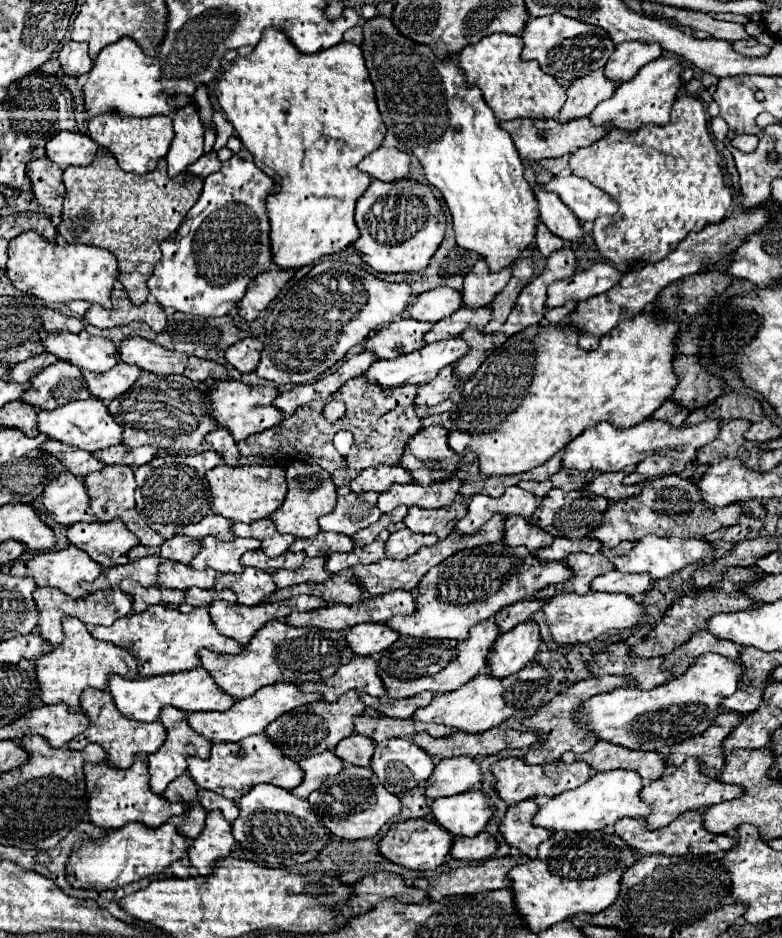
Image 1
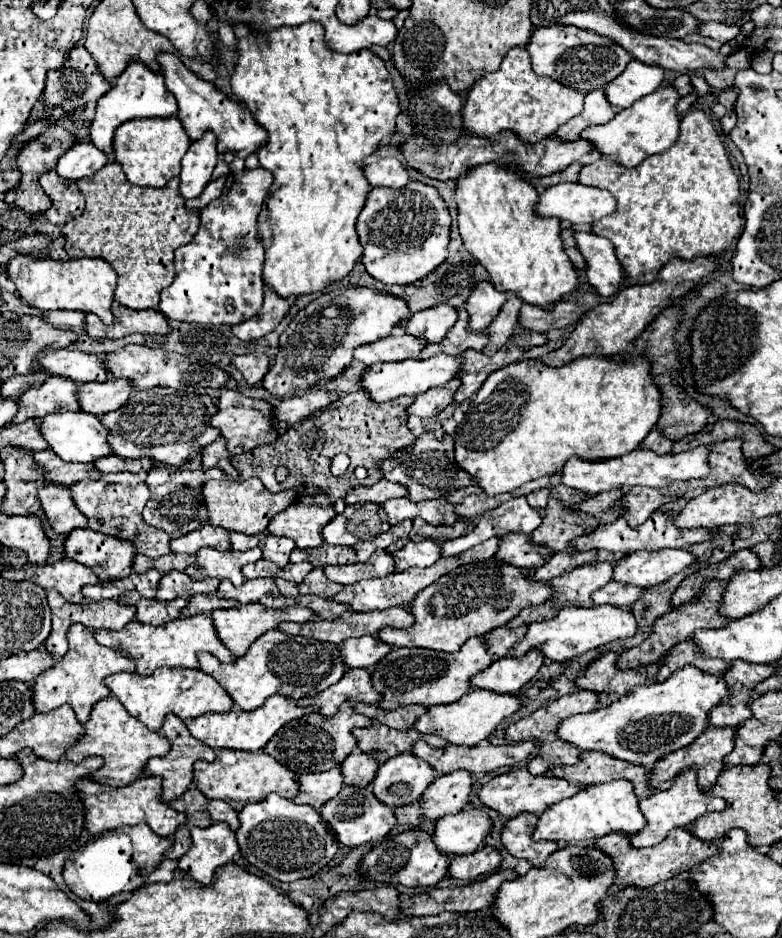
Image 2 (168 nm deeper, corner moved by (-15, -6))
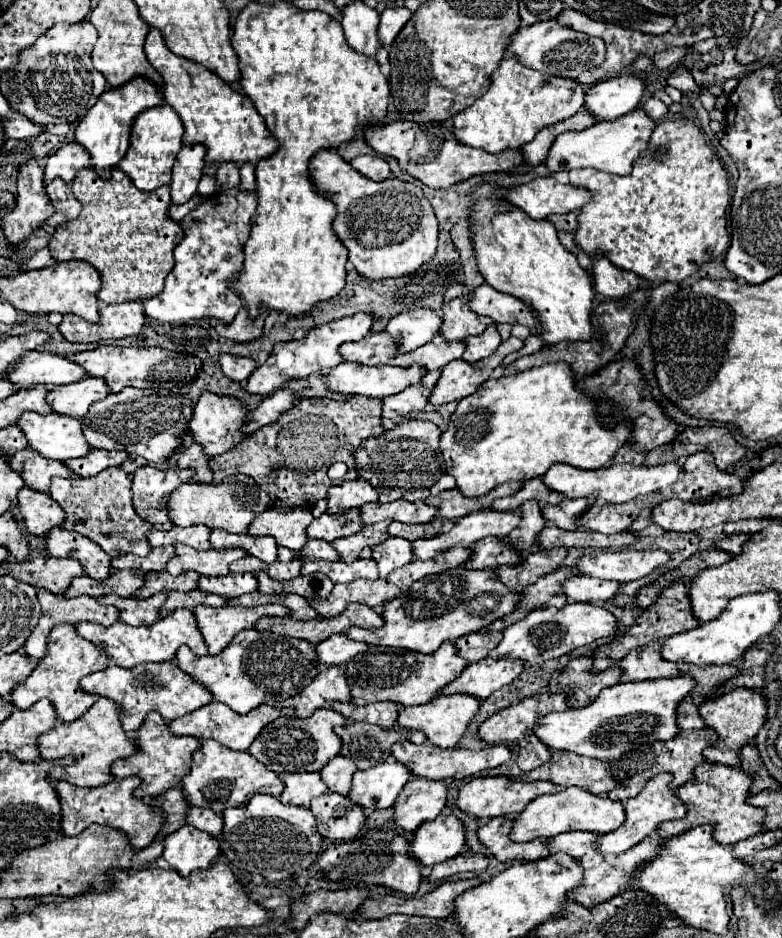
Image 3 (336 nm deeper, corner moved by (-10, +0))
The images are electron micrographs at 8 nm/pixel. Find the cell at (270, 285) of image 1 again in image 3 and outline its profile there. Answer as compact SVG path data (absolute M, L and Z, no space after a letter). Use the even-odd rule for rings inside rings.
M242 308L230 324L214 322L214 330L220 336L224 336L228 340L234 340L234 342L252 342L252 340L262 336L262 326L264 326L264 318L266 316L268 316L268 312L264 312L256 322L252 322L248 318L248 310Z

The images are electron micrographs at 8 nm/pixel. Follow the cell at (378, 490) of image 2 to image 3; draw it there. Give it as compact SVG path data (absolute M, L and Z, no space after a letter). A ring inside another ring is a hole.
M358 478L352 482L330 486L326 502L328 502L326 508L328 514L340 514L348 508L360 508L366 502L378 502L378 492L368 482L362 482Z

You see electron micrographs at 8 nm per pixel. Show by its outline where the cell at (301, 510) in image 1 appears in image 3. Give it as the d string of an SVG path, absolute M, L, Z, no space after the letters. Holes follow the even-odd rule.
M268 508L248 526L250 536L272 536L278 546L300 550L306 544L306 528L312 522L308 508Z

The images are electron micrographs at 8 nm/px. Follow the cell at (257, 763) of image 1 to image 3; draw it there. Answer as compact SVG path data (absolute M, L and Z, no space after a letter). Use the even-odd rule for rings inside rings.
M202 740L202 746L194 752L194 762L190 774L182 780L182 792L186 794L186 802L198 808L210 808L216 814L222 814L226 808L246 804L254 794L270 794L280 796L284 790L282 780L262 766L248 752L232 752L216 740Z

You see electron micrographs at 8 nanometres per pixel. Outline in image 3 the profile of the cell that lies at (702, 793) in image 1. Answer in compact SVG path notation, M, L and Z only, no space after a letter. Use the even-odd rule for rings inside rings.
M658 774L654 778L648 780L648 784L644 786L644 790L636 796L636 798L630 798L624 802L624 810L626 810L626 820L624 824L610 832L610 834L604 834L598 838L596 842L596 850L598 852L614 852L614 854L620 854L636 844L640 844L644 838L648 838L648 834L652 834L660 822L666 822L666 820L678 820L686 814L686 806L682 804L682 800L678 800L674 796L674 792L670 792L668 784L672 780L672 774Z

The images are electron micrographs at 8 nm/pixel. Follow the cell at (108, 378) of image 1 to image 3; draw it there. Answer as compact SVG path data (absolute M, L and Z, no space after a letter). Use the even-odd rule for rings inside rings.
M84 378L74 384L52 386L48 390L46 402L52 406L52 412L64 414L70 418L82 418L92 402L108 396L108 386L102 378Z

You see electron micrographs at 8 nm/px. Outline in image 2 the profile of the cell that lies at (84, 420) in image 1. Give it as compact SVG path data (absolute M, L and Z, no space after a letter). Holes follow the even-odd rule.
M59 412L45 416L41 422L41 434L49 442L51 450L65 462L95 462L103 456L111 454L111 446L107 444L109 430L103 426L103 422L89 412Z

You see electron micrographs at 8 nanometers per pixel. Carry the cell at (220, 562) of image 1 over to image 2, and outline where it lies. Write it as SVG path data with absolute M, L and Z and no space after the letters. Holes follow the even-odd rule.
M201 548L197 552L197 562L193 566L189 566L185 572L193 578L193 580L203 580L203 578L227 578L231 580L235 586L241 586L245 582L241 568L249 562L257 562L261 558L261 550L259 548L251 548L245 552L219 552L215 548Z

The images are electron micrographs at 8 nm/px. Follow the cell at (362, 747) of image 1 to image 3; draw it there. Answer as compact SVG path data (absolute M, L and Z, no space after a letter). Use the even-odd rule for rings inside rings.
M336 756L334 760L330 760L328 766L324 766L320 770L320 778L326 782L330 792L346 796L350 792L350 782L352 782L354 772L356 772L354 762L346 760L342 756Z

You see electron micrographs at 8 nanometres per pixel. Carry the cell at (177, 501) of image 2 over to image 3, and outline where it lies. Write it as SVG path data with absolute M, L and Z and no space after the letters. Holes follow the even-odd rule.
M142 466L132 474L132 496L134 496L134 510L136 514L150 522L156 530L170 530L174 524L170 522L168 514L166 514L166 502L170 498L170 494L182 484L190 480L190 474L194 470L176 470L176 468L168 468L168 470L158 470L154 466Z

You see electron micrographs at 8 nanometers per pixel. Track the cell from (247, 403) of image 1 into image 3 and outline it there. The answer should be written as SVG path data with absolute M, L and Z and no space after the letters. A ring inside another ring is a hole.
M202 392L200 400L194 406L192 420L186 424L186 434L196 444L202 446L202 450L206 452L206 456L214 458L214 456L224 454L226 450L234 448L238 442L242 442L246 438L240 432L240 426L246 420L246 414L248 414L248 410L240 402L234 402L234 398L218 398L216 394Z

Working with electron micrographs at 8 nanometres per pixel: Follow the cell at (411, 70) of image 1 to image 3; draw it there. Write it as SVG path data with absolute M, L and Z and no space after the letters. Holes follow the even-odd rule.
M494 184L476 186L470 206L470 216L476 222L476 258L484 280L494 290L526 302L526 306L536 312L536 330L546 344L596 338L596 328L590 322L594 302L592 276L582 270L576 256L560 244L552 222L532 220L512 206L504 214L496 212L494 206L506 200L496 198L494 190Z

